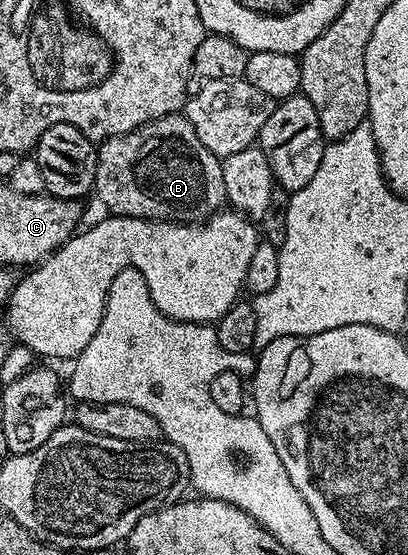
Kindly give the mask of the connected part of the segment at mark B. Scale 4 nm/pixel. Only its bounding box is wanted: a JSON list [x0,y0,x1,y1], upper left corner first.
[94,113,227,223]

